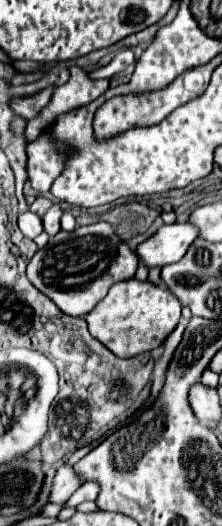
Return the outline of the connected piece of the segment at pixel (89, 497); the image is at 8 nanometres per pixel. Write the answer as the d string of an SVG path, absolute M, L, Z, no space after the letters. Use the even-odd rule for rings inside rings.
M88 481L88 483L84 483L84 485L64 503L64 507L76 507L76 505L82 503L82 501L94 501L96 495L98 495L98 485L92 483L92 481Z

